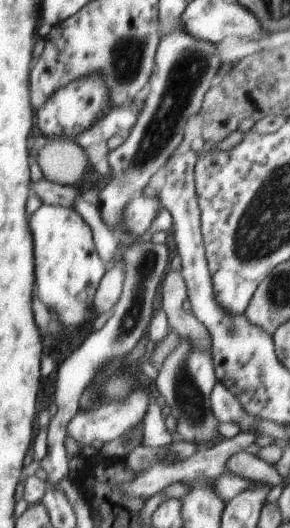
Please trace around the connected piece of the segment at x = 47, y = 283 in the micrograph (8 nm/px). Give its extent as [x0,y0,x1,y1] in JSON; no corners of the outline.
[28,205,106,333]

